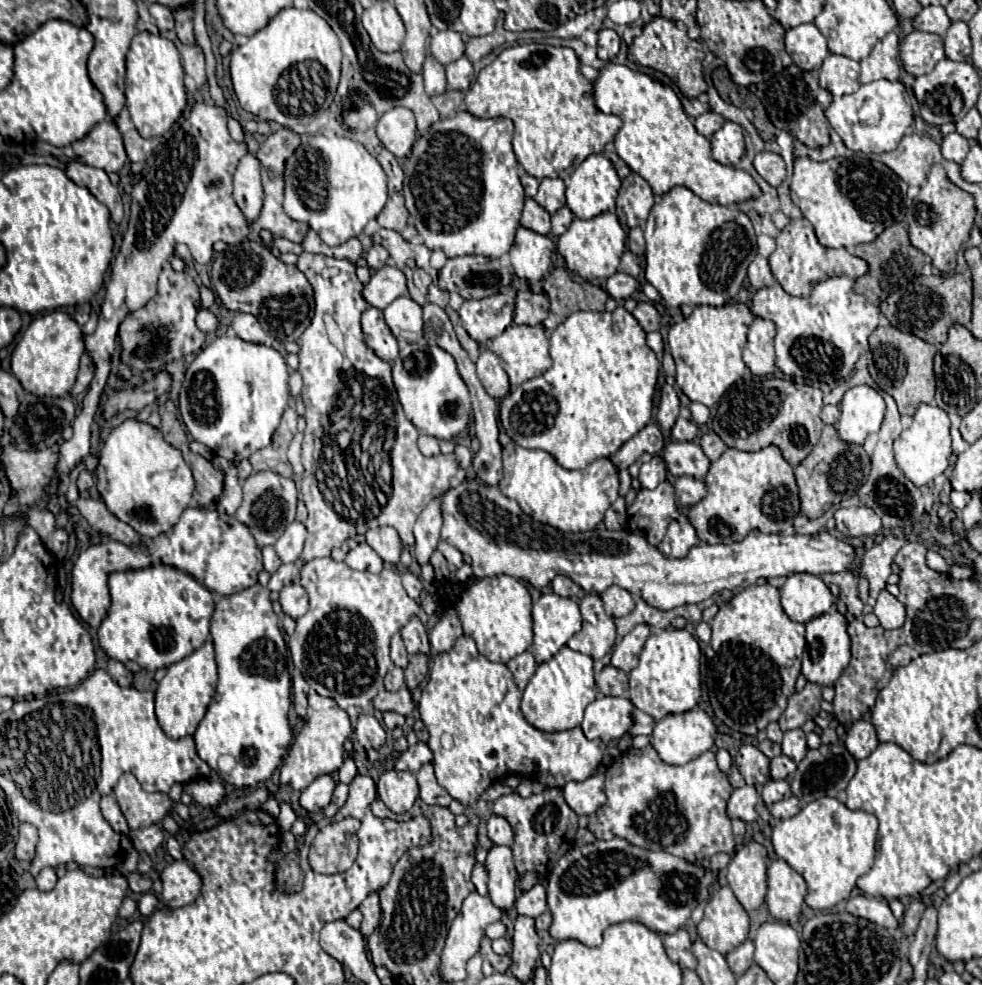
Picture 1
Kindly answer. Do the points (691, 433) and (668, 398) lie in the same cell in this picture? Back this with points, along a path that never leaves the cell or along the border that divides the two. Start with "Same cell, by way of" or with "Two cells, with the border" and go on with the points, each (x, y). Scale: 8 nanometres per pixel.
Two cells, with the border (670, 438), (672, 427), (674, 426), (676, 419), (678, 418), (679, 410), (681, 409), (681, 407)

